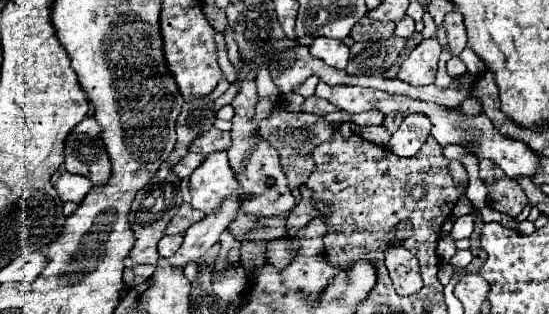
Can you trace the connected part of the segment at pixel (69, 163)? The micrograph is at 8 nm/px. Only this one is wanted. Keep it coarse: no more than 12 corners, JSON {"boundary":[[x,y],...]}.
{"boundary":[[86,116],[64,142],[68,172],[94,186],[110,176],[100,126]]}

